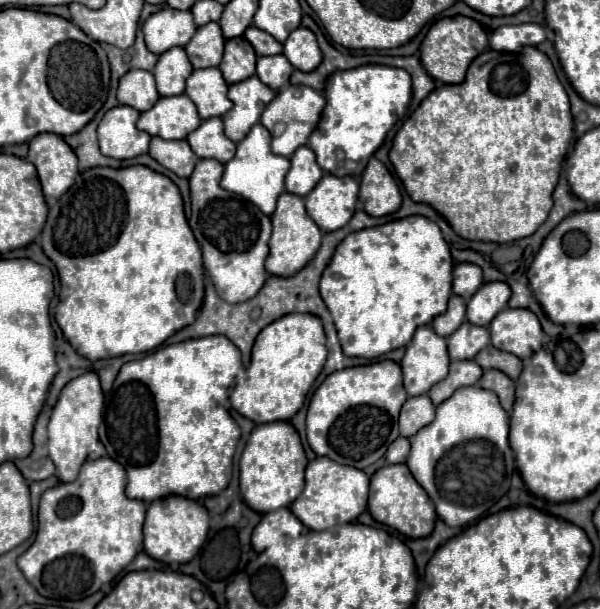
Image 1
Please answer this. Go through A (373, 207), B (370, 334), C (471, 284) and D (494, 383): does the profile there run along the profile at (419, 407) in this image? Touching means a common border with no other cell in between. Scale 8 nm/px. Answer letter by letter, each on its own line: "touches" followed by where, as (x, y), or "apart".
A: apart
B: apart
C: apart
D: apart

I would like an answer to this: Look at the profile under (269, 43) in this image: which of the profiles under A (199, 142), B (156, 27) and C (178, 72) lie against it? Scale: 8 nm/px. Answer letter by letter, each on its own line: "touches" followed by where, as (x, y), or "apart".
A: apart
B: apart
C: apart

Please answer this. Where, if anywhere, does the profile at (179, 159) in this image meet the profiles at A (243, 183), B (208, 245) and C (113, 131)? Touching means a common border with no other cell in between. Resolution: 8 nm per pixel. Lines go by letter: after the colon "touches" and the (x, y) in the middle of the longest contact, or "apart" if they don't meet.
A: apart
B: touches (193, 168)
C: touches (149, 144)

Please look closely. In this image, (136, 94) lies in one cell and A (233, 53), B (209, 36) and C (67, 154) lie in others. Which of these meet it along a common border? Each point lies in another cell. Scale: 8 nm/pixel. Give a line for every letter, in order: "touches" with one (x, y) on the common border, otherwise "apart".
A: apart
B: apart
C: apart

